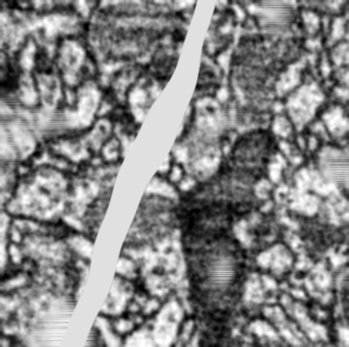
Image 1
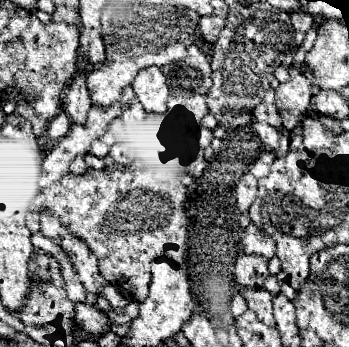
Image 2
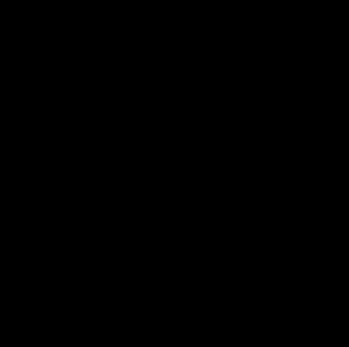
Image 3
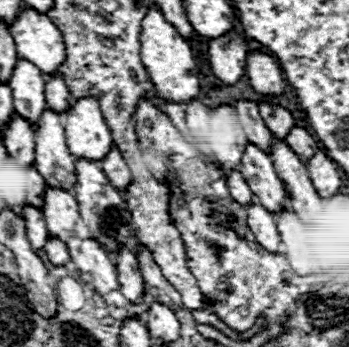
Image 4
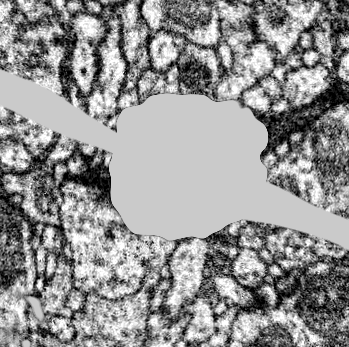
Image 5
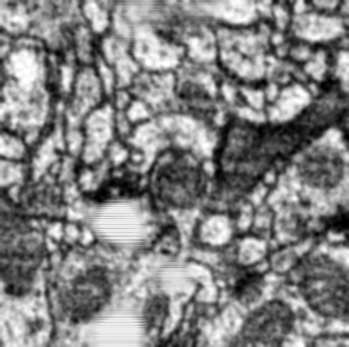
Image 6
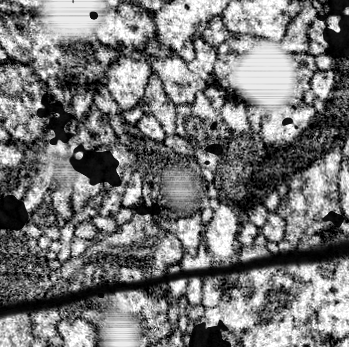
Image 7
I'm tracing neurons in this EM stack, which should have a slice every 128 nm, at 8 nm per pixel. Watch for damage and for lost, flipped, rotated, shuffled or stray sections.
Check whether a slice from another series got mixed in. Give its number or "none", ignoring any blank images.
4

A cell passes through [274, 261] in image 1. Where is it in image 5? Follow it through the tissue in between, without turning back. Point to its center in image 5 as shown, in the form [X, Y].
[248, 238]

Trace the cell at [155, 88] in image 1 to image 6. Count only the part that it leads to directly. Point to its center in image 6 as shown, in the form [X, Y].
[155, 54]

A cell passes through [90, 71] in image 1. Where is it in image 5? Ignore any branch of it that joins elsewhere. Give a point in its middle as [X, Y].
[64, 150]

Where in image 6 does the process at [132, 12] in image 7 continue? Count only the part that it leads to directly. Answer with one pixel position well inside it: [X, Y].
[96, 5]

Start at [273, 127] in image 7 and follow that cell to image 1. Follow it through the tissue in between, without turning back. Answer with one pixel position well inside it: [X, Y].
[304, 105]

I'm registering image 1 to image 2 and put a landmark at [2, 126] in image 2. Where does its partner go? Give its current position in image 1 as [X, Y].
[0, 125]

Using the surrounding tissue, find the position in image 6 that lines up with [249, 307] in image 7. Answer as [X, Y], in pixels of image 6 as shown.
[249, 314]

